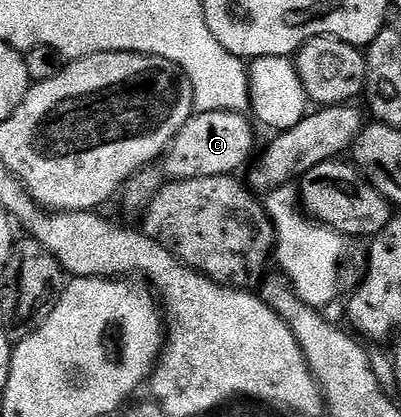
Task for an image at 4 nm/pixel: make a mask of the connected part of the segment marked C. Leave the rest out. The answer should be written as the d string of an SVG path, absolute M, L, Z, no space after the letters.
M196 112L182 124L174 140L164 149L156 161L137 170L124 183L118 194L119 201L124 201L128 210L143 211L148 201L159 192L166 182L177 182L187 178L202 176L235 175L244 165L249 165L248 157L256 146L256 134L252 131L253 123L244 114L234 112Z

